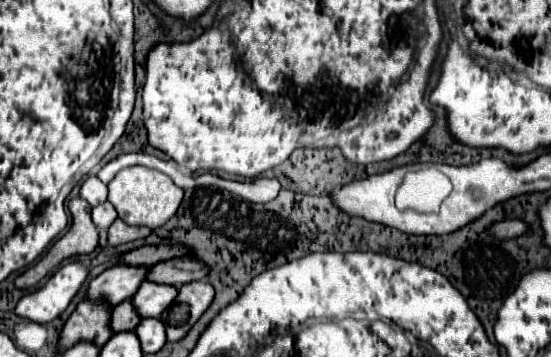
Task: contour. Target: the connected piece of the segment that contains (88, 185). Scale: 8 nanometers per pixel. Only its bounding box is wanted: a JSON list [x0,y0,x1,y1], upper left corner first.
[81,176,107,206]

